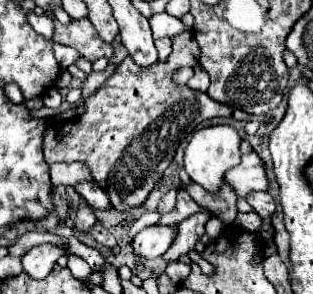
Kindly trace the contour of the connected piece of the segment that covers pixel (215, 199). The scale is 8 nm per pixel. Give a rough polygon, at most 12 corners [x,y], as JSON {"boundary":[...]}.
{"boundary":[[182,183],[191,198],[224,225],[235,221],[238,196],[228,184],[216,195]]}

